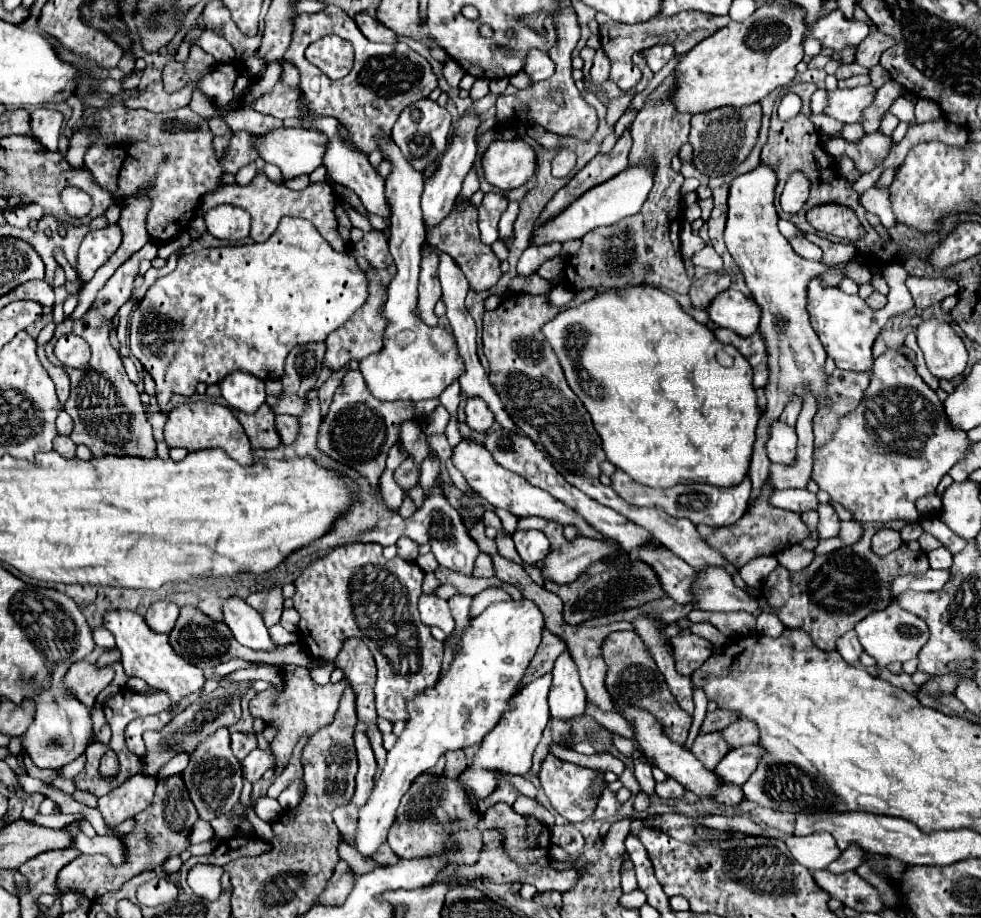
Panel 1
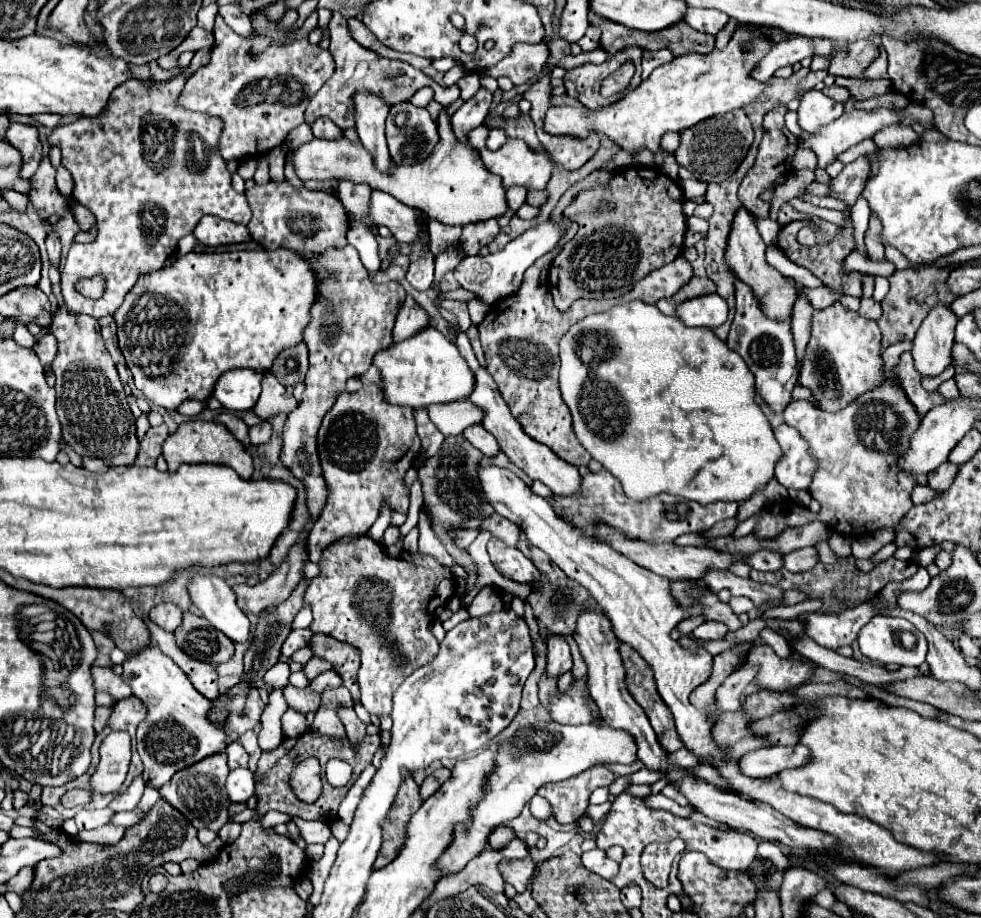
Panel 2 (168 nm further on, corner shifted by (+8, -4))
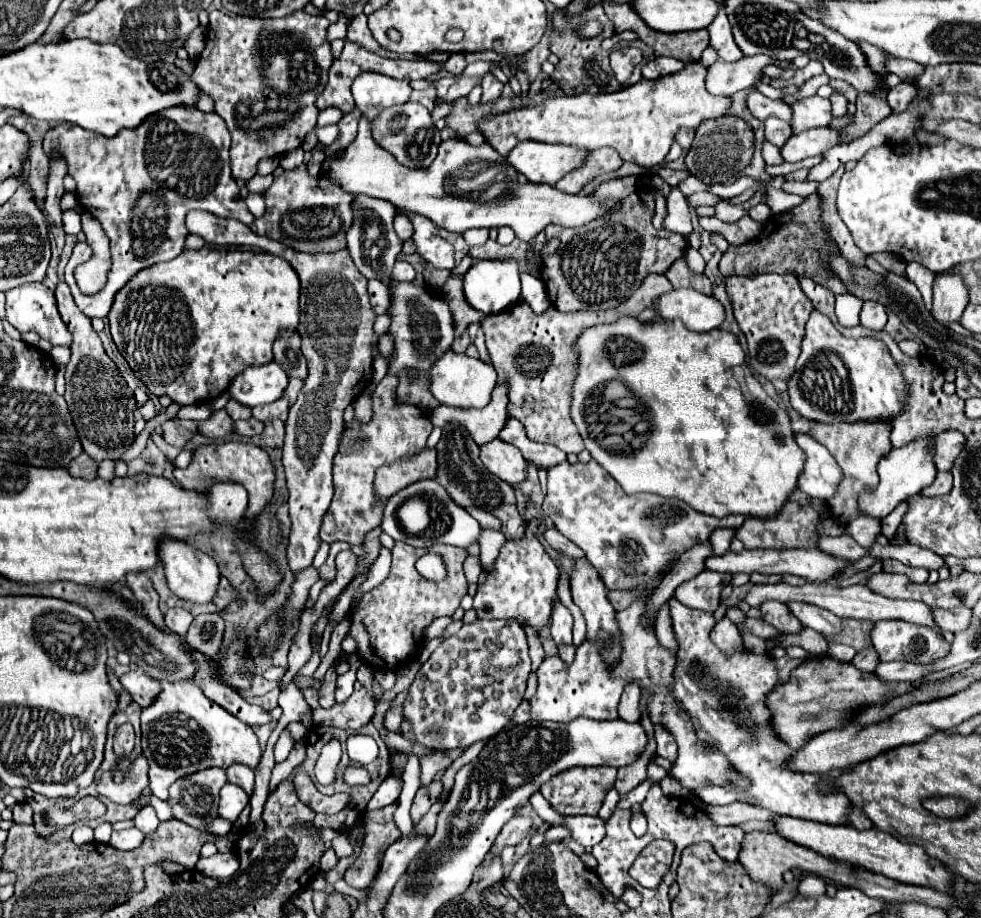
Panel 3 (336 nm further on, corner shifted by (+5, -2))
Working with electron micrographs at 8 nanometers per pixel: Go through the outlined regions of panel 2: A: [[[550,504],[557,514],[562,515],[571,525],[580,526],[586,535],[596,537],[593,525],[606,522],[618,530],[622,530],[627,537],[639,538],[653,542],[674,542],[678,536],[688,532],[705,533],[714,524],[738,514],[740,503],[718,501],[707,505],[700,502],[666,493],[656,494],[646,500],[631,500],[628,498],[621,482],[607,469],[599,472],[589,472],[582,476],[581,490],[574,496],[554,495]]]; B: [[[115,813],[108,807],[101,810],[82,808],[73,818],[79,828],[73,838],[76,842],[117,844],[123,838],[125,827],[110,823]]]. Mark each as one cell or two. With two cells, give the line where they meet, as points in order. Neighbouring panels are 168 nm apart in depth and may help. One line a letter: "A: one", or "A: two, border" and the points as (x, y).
A: one
B: two, border (109, 823), (93, 829), (79, 829)

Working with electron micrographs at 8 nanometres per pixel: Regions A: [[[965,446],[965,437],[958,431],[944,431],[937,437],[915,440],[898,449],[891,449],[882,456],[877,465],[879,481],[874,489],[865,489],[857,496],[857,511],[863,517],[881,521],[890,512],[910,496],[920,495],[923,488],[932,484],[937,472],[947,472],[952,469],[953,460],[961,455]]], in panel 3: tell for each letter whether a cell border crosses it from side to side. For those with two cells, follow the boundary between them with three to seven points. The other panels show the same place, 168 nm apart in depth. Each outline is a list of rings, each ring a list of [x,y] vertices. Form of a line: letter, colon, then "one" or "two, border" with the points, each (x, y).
A: two, border (934, 438), (928, 444), (928, 448), (932, 452), (931, 461), (937, 471)

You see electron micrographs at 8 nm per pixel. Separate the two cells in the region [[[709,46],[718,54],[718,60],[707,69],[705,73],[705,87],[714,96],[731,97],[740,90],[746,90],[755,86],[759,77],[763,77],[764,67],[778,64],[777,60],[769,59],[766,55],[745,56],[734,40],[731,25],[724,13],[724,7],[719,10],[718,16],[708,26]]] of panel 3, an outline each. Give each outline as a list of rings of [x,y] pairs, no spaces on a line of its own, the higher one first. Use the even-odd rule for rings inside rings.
[[[724,7],[719,10],[718,16],[708,26],[709,46],[718,54],[718,59],[724,63],[735,63],[745,57],[734,40],[731,25],[724,13]]]
[[[766,55],[745,56],[735,63],[716,60],[705,73],[705,87],[714,96],[731,97],[740,90],[755,86],[759,77],[763,77],[764,67],[778,64],[777,60]]]

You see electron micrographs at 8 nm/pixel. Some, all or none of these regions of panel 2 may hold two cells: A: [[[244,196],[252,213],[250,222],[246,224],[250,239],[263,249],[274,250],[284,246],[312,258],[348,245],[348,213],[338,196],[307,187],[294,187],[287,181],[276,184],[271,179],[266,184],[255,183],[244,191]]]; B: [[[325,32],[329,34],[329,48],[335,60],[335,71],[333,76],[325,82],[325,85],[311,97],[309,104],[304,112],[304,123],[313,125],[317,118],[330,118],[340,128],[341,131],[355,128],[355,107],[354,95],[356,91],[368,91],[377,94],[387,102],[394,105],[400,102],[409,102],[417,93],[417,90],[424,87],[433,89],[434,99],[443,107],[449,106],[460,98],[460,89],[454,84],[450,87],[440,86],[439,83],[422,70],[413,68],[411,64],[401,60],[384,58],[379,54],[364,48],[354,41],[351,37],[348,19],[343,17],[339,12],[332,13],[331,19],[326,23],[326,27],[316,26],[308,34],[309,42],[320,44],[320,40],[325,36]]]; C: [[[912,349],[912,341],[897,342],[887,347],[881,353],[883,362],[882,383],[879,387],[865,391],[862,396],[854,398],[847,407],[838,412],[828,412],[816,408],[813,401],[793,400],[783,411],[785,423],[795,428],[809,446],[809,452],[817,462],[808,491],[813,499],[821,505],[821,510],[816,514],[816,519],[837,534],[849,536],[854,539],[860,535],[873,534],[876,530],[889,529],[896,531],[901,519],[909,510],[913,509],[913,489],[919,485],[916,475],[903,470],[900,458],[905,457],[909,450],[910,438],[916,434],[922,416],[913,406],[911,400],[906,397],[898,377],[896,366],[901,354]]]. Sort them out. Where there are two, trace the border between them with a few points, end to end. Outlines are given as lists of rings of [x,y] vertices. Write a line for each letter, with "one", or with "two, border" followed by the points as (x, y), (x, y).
A: one
B: one
C: one

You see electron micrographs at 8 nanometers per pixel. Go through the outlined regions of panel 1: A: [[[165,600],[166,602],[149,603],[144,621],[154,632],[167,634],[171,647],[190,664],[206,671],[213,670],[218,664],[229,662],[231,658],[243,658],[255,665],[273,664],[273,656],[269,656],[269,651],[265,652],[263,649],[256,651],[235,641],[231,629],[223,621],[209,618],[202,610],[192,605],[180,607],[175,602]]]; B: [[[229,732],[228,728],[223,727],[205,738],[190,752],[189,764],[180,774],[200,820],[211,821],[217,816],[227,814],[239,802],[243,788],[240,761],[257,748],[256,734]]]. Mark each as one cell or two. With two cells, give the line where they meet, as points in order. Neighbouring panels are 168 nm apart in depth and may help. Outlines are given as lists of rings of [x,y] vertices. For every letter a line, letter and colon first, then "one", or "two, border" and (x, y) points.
A: two, border (180, 607), (176, 622), (168, 635)
B: two, border (230, 734), (231, 751), (240, 760)

